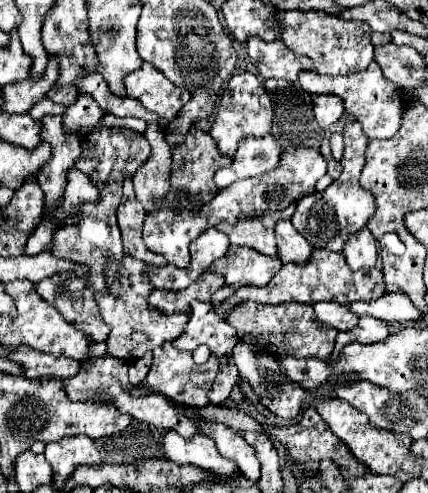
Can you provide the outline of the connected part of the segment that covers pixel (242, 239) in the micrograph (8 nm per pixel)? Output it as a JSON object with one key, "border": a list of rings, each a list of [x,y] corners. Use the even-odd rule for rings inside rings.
{"border":[[[296,202],[290,204],[286,209],[280,211],[263,211],[263,215],[253,215],[251,219],[239,221],[235,225],[219,223],[217,229],[223,231],[231,245],[243,245],[253,247],[261,251],[263,255],[275,257],[277,245],[275,245],[275,223],[279,219],[291,219],[296,209]]]}

